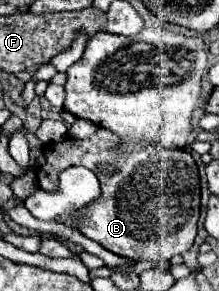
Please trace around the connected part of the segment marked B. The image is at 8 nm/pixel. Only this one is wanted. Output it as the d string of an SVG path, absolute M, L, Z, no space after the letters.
M99 127L89 139L79 141L67 137L61 143L45 145L43 153L45 165L37 167L39 189L53 193L59 185L59 173L71 165L91 169L101 183L99 199L89 203L89 207L83 207L79 215L63 217L63 225L77 229L107 251L137 263L163 263L173 255L191 249L201 213L201 189L197 163L189 151L163 149L159 145L123 151L121 137Z

